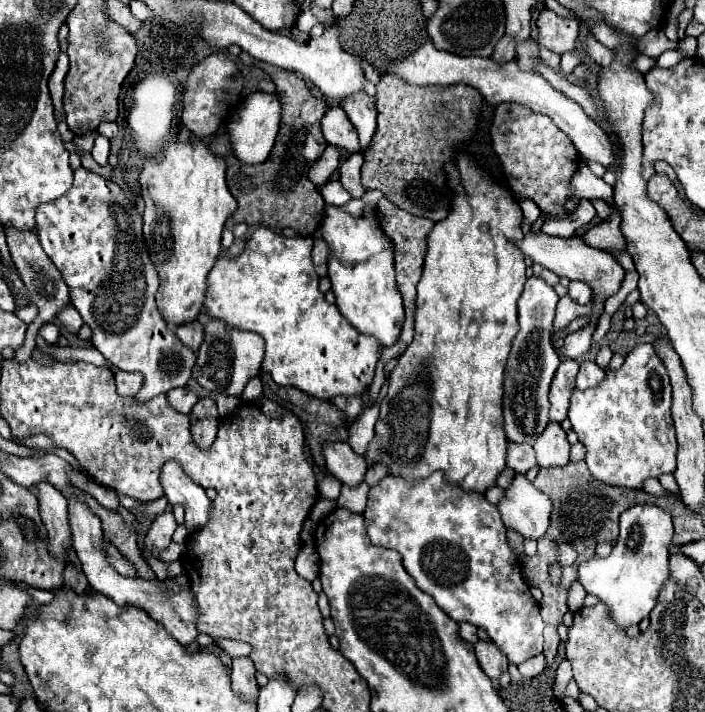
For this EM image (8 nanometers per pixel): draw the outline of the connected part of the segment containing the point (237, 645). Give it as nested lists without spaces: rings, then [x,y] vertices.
[[[219,640],[217,642],[219,648],[223,648],[231,658],[235,656],[249,656],[251,654],[251,646],[243,644],[243,642],[233,642],[233,640]]]

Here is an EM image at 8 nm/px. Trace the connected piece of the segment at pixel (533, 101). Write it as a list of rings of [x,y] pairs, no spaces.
[[[425,42],[413,54],[409,54],[401,60],[393,60],[387,66],[385,74],[395,74],[413,86],[469,84],[469,86],[477,88],[481,92],[481,96],[493,106],[503,104],[503,102],[515,102],[515,104],[521,104],[537,114],[549,116],[569,136],[569,140],[575,144],[579,154],[585,156],[587,160],[595,160],[603,166],[609,166],[615,162],[613,148],[611,148],[611,142],[609,142],[609,136],[605,134],[605,130],[601,130],[597,126],[597,122],[593,118],[589,118],[585,114],[585,110],[575,100],[571,100],[563,92],[555,90],[539,74],[523,72],[515,60],[507,62],[507,64],[495,64],[491,58],[475,58],[475,56],[463,58],[463,56],[455,56],[445,50],[437,50],[431,42]]]

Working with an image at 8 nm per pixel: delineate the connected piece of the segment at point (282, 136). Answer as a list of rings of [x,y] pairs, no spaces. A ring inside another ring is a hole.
[[[241,52],[239,58],[245,64],[259,66],[273,78],[277,92],[283,98],[283,118],[281,118],[281,130],[279,130],[277,142],[271,150],[271,156],[263,164],[243,164],[241,160],[237,160],[227,132],[217,134],[211,140],[211,150],[219,156],[225,156],[225,160],[227,160],[227,186],[239,204],[225,226],[231,228],[237,222],[247,222],[251,226],[269,226],[271,230],[293,228],[301,236],[311,236],[321,226],[325,202],[323,202],[323,196],[319,194],[317,186],[307,176],[311,162],[303,158],[303,142],[305,142],[307,134],[313,134],[313,138],[321,146],[325,146],[325,138],[319,130],[319,122],[327,110],[327,104],[323,98],[315,98],[309,92],[305,80],[301,80],[295,72],[275,68],[267,62],[259,62],[259,60],[251,58],[247,52]]]

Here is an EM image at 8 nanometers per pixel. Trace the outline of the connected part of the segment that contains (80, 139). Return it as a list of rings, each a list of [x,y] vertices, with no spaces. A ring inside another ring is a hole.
[[[96,131],[94,132],[89,132],[88,134],[82,135],[82,136],[75,136],[73,142],[75,145],[78,147],[81,147],[83,151],[85,152],[91,152],[93,145],[94,145],[94,140],[98,133]]]

